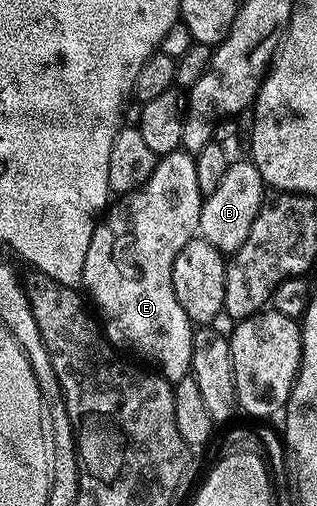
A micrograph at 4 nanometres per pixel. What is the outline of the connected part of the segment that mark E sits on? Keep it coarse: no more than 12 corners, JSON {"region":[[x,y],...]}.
{"region":[[178,148],[107,210],[79,280],[113,346],[192,371],[174,259],[200,232]]}

